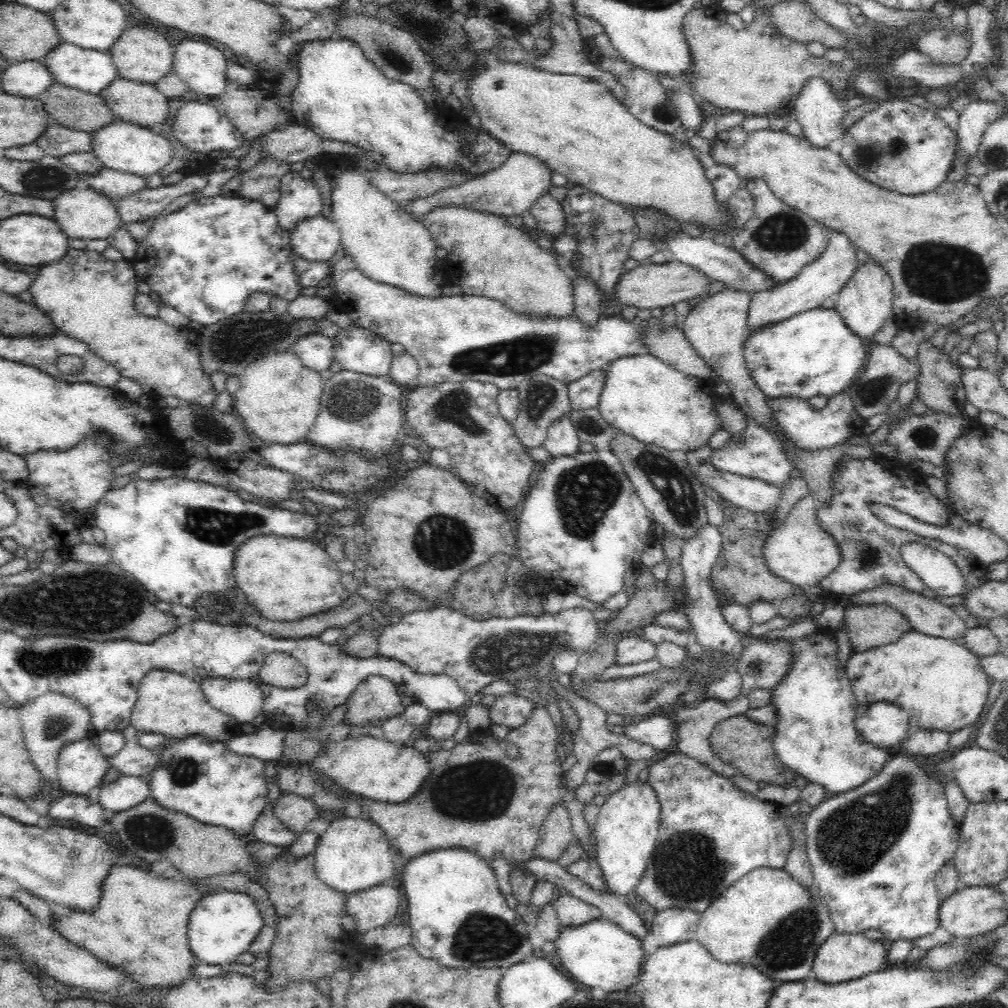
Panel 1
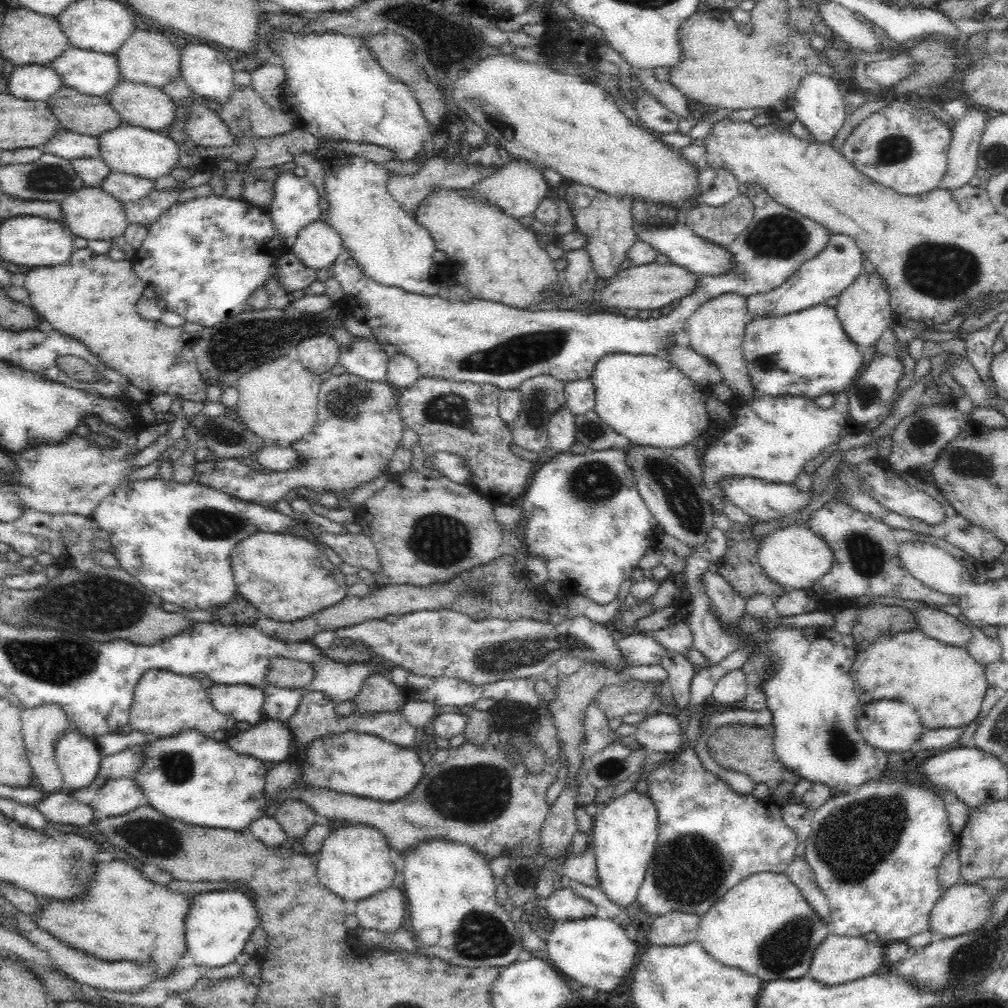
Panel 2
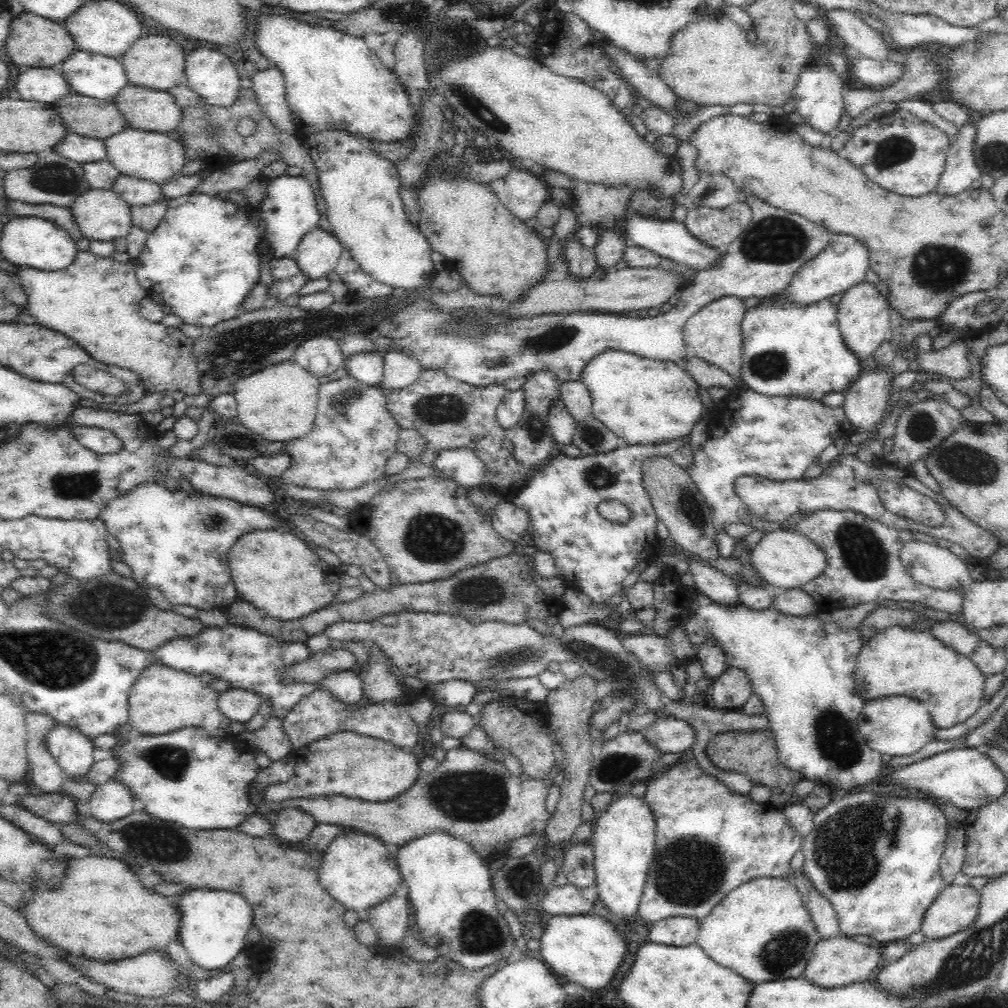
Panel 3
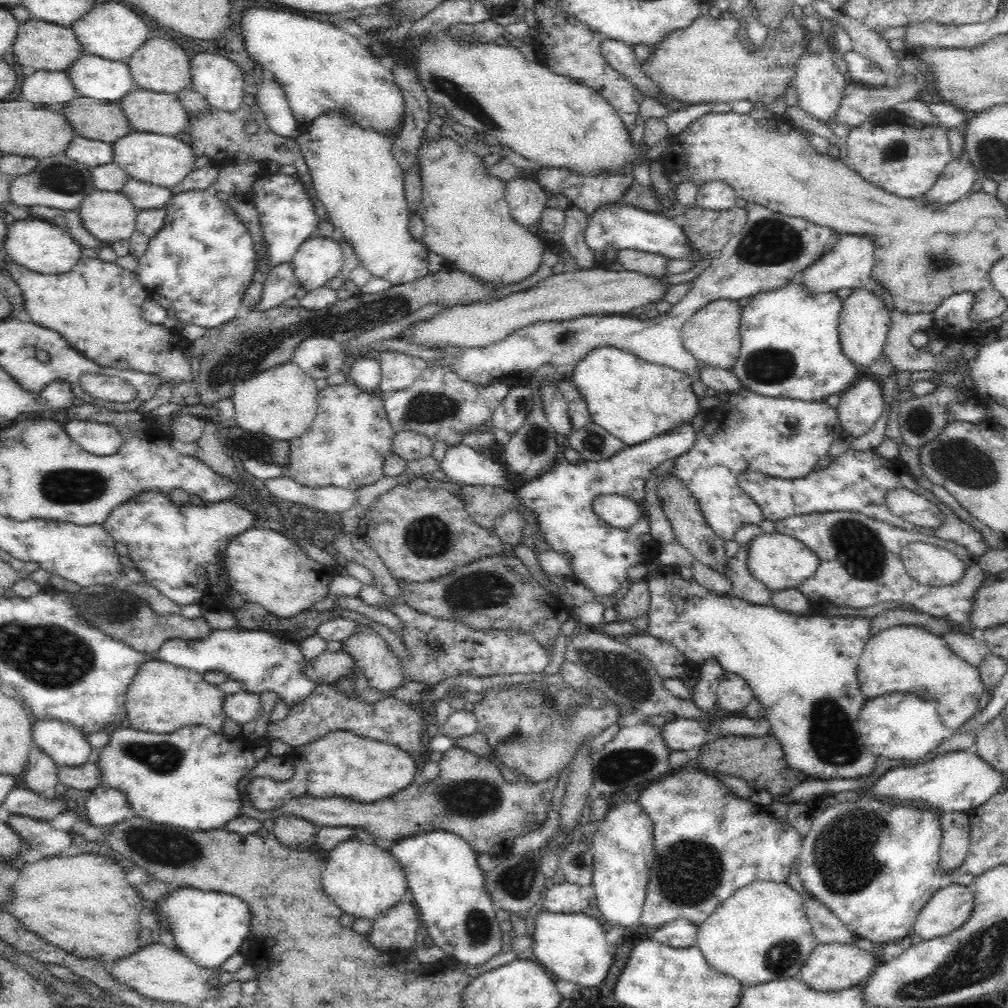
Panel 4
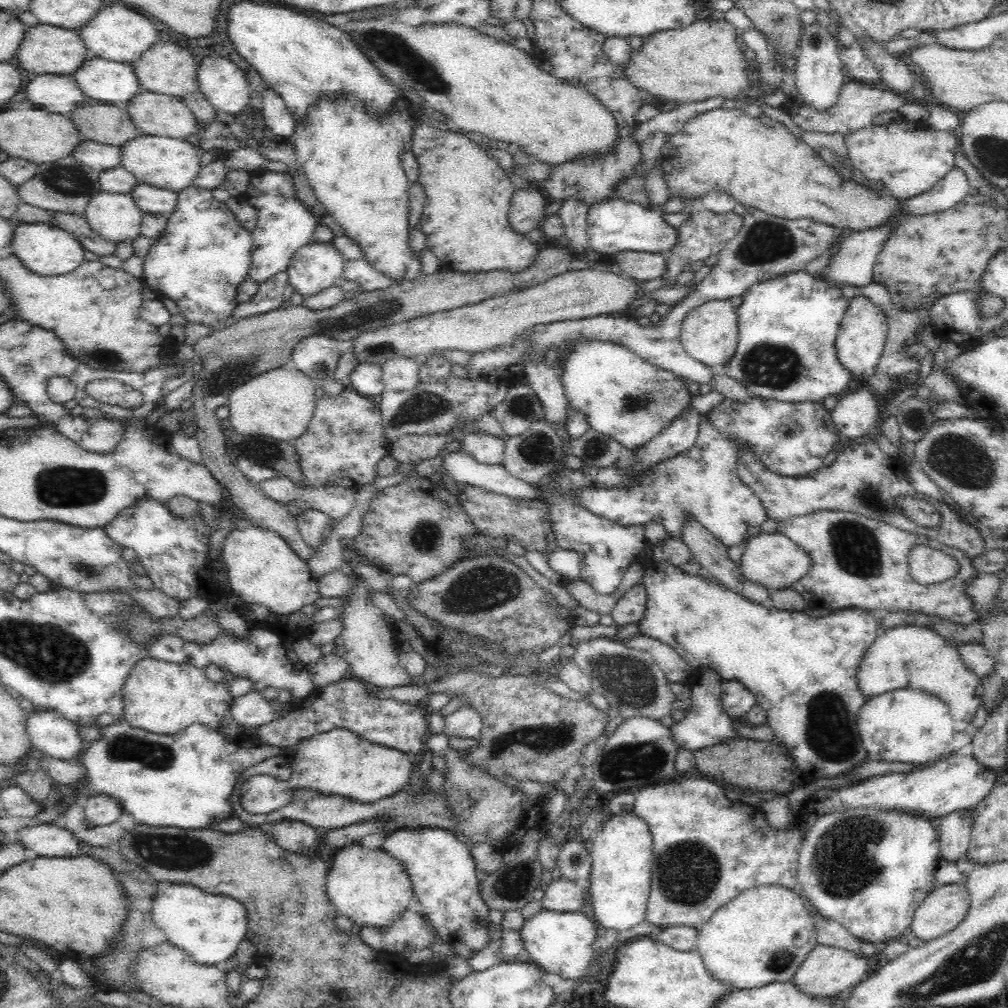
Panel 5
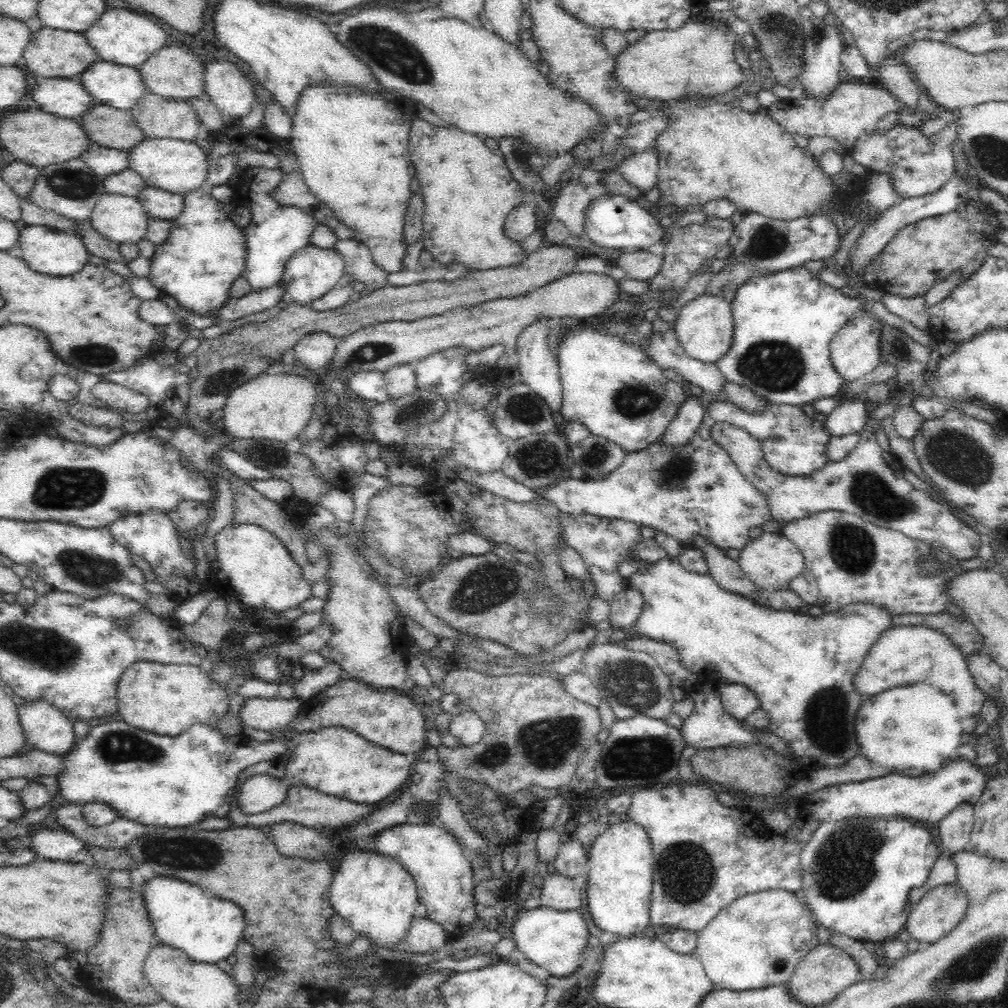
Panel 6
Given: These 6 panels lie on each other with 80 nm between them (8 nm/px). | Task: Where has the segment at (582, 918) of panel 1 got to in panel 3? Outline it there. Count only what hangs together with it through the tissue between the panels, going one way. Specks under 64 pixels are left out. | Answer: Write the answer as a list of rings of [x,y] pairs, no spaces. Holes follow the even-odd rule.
[[[569,883],[566,886],[552,887],[550,890],[544,891],[538,903],[550,915],[589,914],[593,902],[585,900],[581,891]]]

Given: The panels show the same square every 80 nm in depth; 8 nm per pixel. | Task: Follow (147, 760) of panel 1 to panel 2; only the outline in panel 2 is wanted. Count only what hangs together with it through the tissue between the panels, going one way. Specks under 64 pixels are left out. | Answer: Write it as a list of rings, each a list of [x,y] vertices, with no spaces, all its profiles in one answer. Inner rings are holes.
[[[127,748],[100,760],[96,777],[104,780],[131,777],[142,766],[140,753]]]

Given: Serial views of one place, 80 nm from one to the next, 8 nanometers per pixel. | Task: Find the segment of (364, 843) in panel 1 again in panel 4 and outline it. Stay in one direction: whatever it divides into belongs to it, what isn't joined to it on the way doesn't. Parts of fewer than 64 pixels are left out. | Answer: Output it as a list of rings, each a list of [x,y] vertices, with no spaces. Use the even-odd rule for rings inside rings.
[[[350,839],[329,852],[326,858],[322,885],[328,897],[344,914],[354,918],[378,919],[405,898],[408,881],[402,865],[388,851]]]

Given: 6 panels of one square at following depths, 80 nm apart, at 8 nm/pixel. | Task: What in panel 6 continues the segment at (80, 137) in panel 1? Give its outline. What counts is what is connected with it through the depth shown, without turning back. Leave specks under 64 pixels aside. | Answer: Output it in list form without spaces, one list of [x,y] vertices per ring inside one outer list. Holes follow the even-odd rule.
[[[92,143],[81,159],[102,178],[130,169],[128,151],[111,149],[97,143]]]

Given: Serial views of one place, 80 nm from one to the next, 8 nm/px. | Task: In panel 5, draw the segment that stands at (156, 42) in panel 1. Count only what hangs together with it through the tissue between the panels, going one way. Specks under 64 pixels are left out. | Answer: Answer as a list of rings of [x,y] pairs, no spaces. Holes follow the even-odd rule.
[[[160,40],[153,44],[151,49],[144,52],[132,65],[142,90],[177,98],[199,90],[197,77],[199,64],[186,48],[182,48],[178,44],[170,44],[170,42]]]

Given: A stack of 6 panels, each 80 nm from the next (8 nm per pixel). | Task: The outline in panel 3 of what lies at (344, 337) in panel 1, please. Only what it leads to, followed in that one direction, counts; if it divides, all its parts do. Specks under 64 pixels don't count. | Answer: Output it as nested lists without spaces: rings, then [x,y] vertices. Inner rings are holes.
[[[381,351],[359,352],[345,358],[348,375],[366,386],[379,386],[383,376],[384,358]]]

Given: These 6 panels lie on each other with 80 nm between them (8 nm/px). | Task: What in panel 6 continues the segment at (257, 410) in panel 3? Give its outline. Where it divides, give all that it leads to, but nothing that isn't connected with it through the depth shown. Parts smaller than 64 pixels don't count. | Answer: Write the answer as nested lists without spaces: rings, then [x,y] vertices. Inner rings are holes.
[[[273,372],[261,373],[228,395],[221,409],[224,416],[218,428],[228,439],[268,439],[287,443],[288,440],[296,439],[310,422],[318,390],[317,385],[307,378]]]

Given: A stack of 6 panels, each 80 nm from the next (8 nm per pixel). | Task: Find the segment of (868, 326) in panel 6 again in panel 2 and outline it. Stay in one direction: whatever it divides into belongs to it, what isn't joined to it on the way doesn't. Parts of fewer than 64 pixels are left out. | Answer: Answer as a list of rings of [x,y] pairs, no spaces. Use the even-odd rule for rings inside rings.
[[[863,272],[839,294],[838,304],[835,306],[837,315],[844,332],[849,340],[857,345],[857,348],[860,347],[863,350],[869,348],[874,351],[876,341],[880,340],[880,336],[894,318],[894,312],[889,302],[890,295],[888,295],[884,281],[878,277],[878,273],[869,276]]]

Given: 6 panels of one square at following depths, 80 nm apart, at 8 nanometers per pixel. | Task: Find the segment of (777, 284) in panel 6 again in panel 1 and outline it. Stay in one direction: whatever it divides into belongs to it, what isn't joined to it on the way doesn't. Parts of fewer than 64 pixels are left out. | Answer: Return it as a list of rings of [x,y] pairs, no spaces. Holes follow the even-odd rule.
[[[834,307],[812,308],[750,330],[743,356],[754,383],[768,398],[792,396],[808,400],[814,395],[830,398],[853,385],[868,357],[865,347]]]

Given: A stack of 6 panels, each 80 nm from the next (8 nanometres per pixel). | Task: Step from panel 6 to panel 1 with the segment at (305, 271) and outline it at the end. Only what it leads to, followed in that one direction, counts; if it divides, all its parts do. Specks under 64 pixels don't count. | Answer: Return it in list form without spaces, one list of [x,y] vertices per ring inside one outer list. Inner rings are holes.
[[[321,214],[301,220],[290,233],[292,252],[310,262],[328,262],[342,248],[338,227]]]

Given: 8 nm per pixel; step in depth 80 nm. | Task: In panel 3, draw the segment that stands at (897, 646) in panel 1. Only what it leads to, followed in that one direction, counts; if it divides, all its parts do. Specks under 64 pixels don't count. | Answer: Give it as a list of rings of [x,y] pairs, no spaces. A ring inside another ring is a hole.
[[[892,626],[877,633],[862,645],[853,677],[864,700],[906,694],[928,706],[938,728],[950,728],[968,720],[980,705],[985,678],[975,662],[945,645],[930,634],[912,628]]]

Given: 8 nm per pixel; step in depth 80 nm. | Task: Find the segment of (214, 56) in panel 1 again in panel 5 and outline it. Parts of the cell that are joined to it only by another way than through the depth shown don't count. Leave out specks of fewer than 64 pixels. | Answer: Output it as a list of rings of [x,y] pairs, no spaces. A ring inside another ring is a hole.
[[[214,56],[204,58],[198,65],[197,77],[199,91],[207,96],[207,99],[217,111],[222,111],[229,115],[237,115],[238,112],[248,108],[252,87],[248,84],[244,72],[234,62],[230,62],[228,58],[214,58]]]

